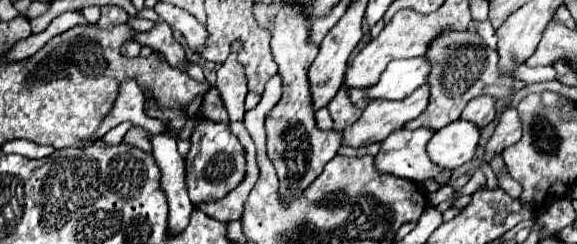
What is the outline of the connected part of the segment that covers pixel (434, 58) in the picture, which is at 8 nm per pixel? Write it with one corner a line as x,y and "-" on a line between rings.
445,30
439,38
435,38
435,42
431,42
425,56
431,62
431,74
427,76
427,86
431,88
431,102
427,104
427,110
419,114
419,118
411,120
405,126
407,130
439,130
441,126
451,124
451,120
457,120
461,108
465,108
471,98
477,98
479,94
491,94
495,98
501,98
511,92
513,78
497,70
497,52
491,50
475,30

